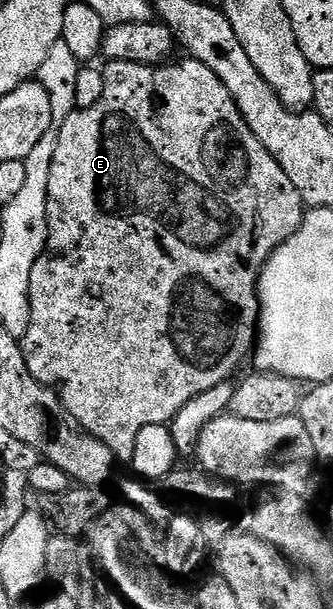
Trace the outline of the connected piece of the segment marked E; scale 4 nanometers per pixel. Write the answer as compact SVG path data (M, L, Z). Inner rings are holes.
M192 59L184 60L174 60L172 63L164 65L140 65L126 61L109 61L106 64L107 67L104 66L103 69L105 82L99 103L94 103L92 107L86 109L76 108L71 115L67 115L65 121L60 122L59 128L56 130L55 159L51 159L51 183L47 183L47 227L49 234L45 240L45 250L39 255L35 267L31 267L29 322L24 337L20 338L27 371L31 371L31 375L39 383L48 385L61 400L69 416L95 439L107 443L107 447L111 447L114 458L118 462L123 461L123 463L131 461L132 453L135 451L136 436L139 435L139 431L143 430L143 427L147 427L148 424L168 426L176 418L180 409L185 408L188 401L194 401L203 391L211 391L211 387L224 384L244 361L250 360L255 349L261 320L261 300L257 297L257 283L261 280L261 272L273 252L283 243L287 243L287 239L291 239L291 235L295 235L295 231L299 231L301 220L305 218L307 212L307 206L302 201L295 183L291 183L291 179L287 179L287 171L283 171L283 167L279 167L279 163L273 158L271 151L267 151L267 147L263 147L263 143L257 138L255 131L251 131L251 127L243 119L235 99L231 99L231 91L227 91L227 87L223 87L223 79L219 79L219 75L215 75L215 71L211 71L211 67L207 67L203 63Z

